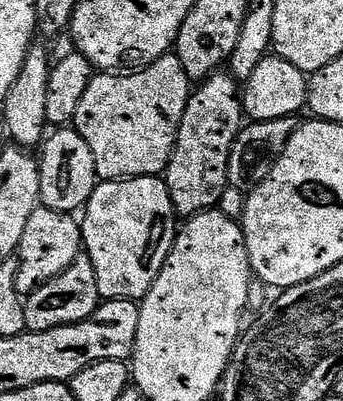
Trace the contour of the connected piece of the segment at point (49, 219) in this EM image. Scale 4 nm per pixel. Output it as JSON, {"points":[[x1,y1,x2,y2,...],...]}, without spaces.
{"points":[[43,205,37,207,34,213,30,213,30,221,26,221,26,230,22,232,22,241,18,252,20,264,16,274,18,293,22,297,27,297,31,291,38,289,46,281,58,277,58,273,70,269,70,265,80,254,82,254,82,227,77,216,66,211,55,211]]}

